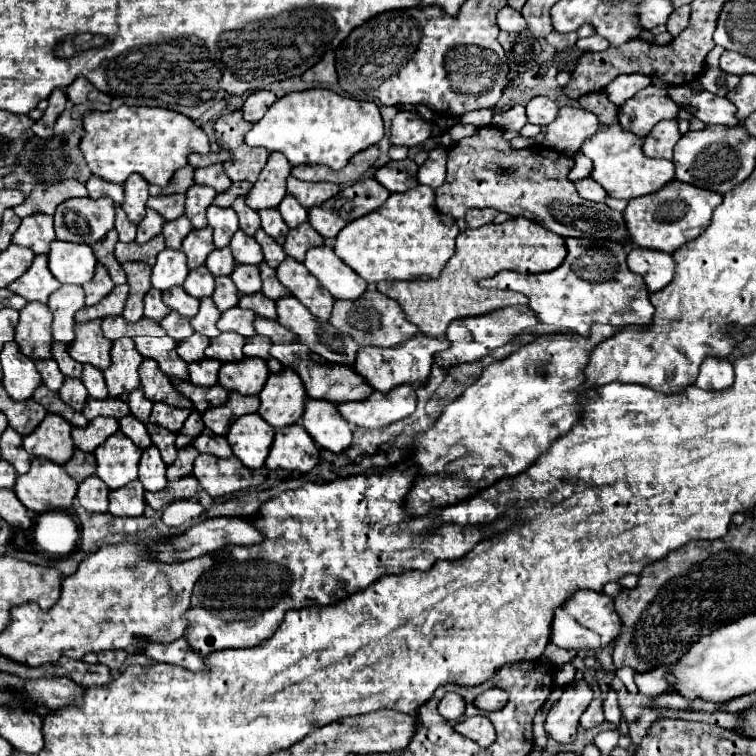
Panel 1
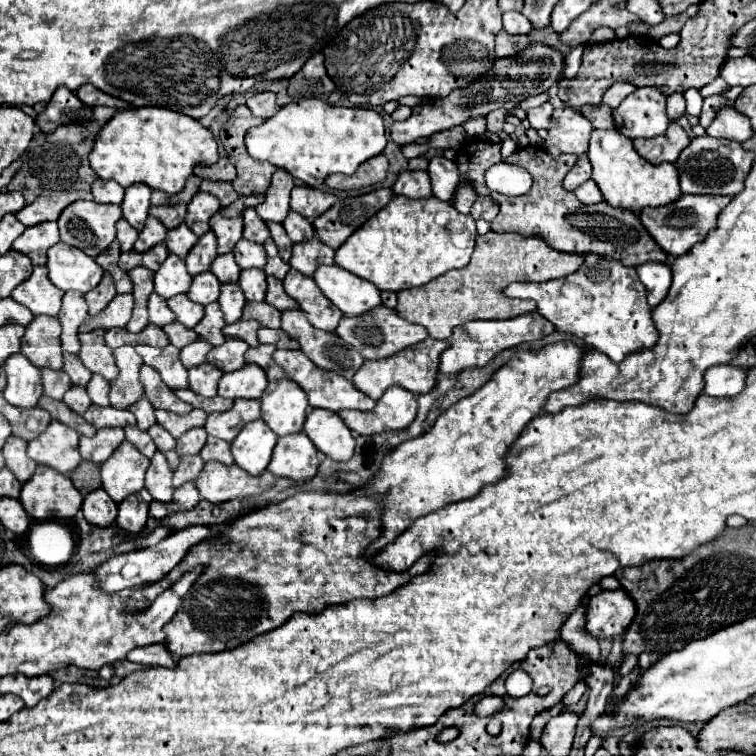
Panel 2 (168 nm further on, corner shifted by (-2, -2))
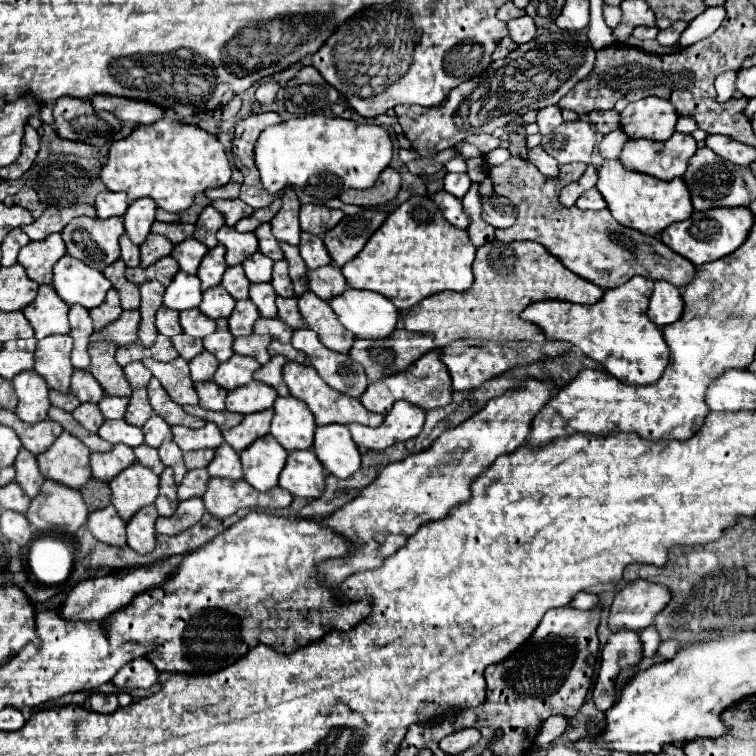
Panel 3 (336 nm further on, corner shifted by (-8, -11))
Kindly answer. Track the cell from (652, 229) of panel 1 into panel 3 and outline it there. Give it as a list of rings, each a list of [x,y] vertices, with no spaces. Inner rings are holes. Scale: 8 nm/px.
[[[713,208],[707,212],[693,212],[687,220],[667,226],[659,238],[673,252],[681,254],[691,264],[701,266],[705,262],[713,262],[735,252],[745,242],[751,224],[753,224],[753,214],[749,212],[749,208]]]

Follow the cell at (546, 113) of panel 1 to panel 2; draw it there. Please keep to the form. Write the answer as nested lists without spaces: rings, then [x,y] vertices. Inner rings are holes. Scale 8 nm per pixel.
[[[543,103],[541,107],[529,109],[527,111],[527,119],[529,119],[529,123],[531,123],[533,129],[547,129],[551,113],[553,113],[553,105],[551,103]]]

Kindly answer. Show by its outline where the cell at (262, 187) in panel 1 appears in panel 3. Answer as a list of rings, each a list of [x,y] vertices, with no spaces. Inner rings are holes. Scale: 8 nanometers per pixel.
[[[285,190],[281,196],[281,210],[275,214],[275,218],[271,220],[271,230],[273,236],[281,242],[289,242],[289,244],[299,244],[299,198],[293,190]]]

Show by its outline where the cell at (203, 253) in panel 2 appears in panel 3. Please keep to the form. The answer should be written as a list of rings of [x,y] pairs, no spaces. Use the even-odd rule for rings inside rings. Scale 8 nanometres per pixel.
[[[217,244],[201,260],[201,266],[199,266],[199,272],[197,272],[197,276],[201,280],[201,290],[209,290],[209,288],[217,286],[221,282],[221,276],[225,272],[225,268],[227,268],[225,248],[223,248],[223,244]]]

